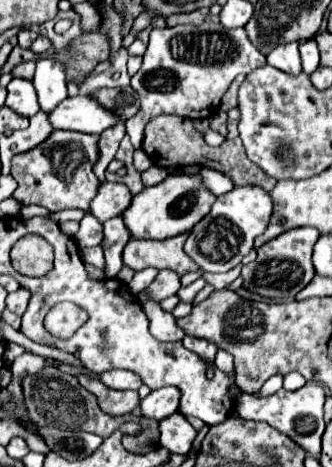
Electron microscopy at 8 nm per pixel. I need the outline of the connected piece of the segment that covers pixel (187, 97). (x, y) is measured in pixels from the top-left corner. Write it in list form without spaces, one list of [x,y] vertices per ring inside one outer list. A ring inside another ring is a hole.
[[[203,22],[201,26],[189,24],[175,28],[153,28],[143,56],[143,66],[131,78],[131,88],[141,96],[137,116],[127,120],[131,144],[141,148],[145,124],[161,114],[173,114],[189,120],[211,118],[235,76],[249,74],[261,66],[265,66],[265,56],[249,44],[243,28],[225,30],[217,22]]]

